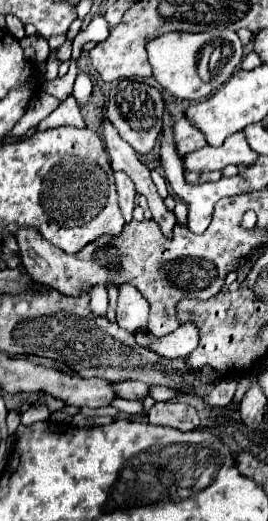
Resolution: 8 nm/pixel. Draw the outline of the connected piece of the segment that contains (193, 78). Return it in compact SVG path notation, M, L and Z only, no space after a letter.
M206 31L206 33L168 33L168 35L160 35L152 41L148 41L146 51L148 51L148 61L154 69L154 79L178 99L198 101L198 99L204 99L204 97L212 95L224 81L228 81L232 77L234 67L240 63L240 61L228 61L228 67L222 67L222 71L218 73L216 79L202 81L200 75L196 73L198 55L200 55L202 47L208 45L210 41L214 41L214 39L218 39L218 35L212 33L212 31Z

